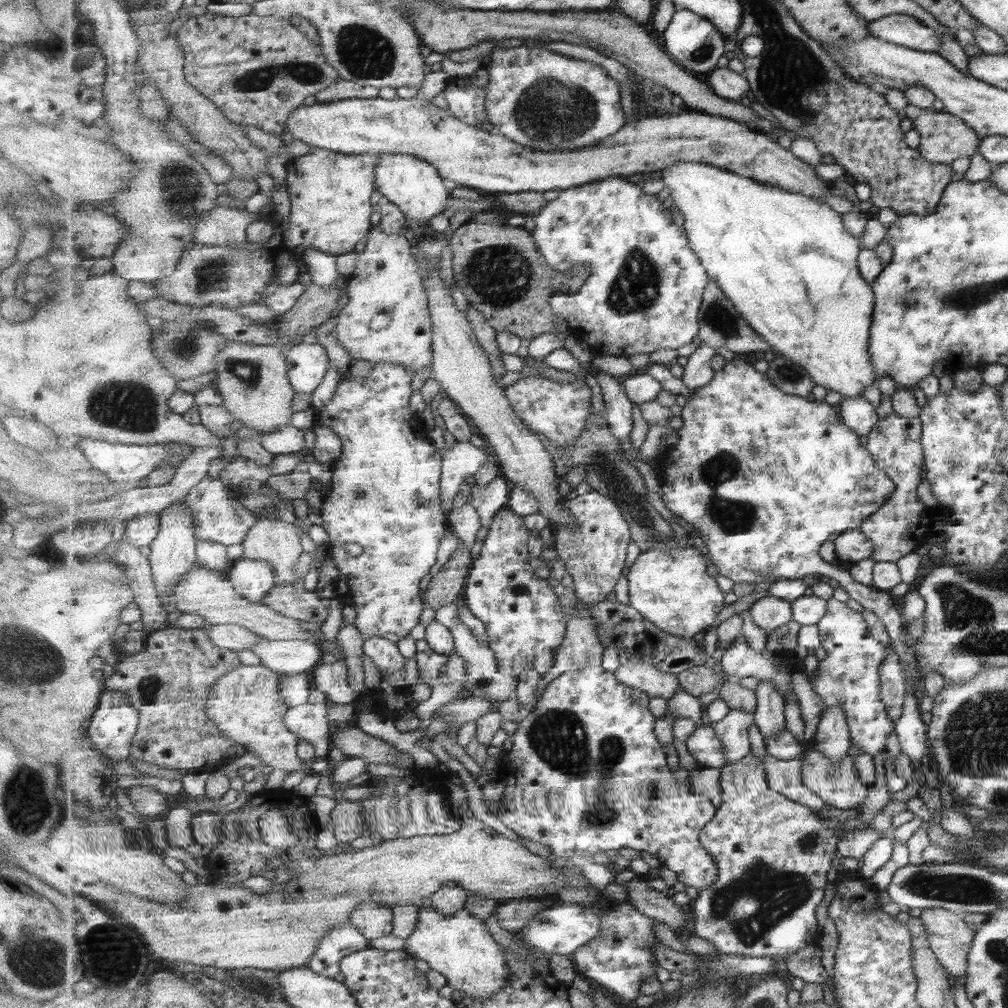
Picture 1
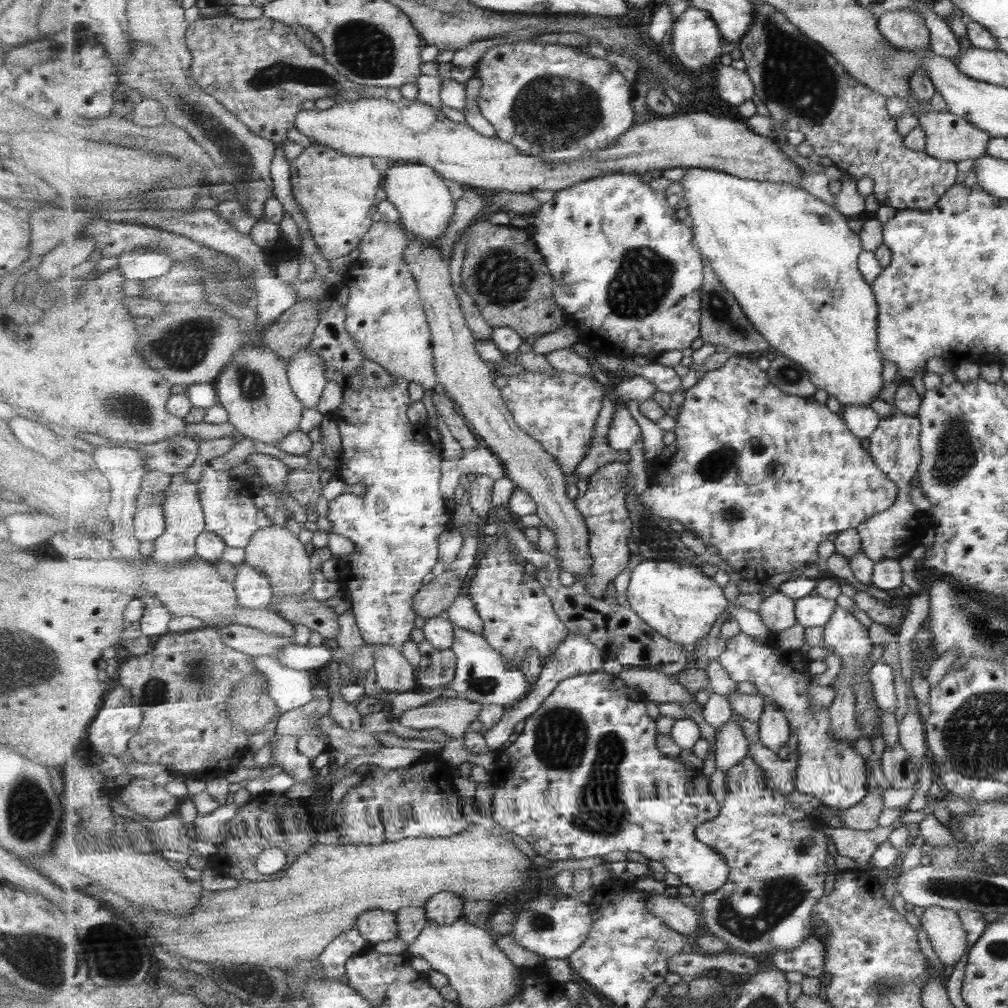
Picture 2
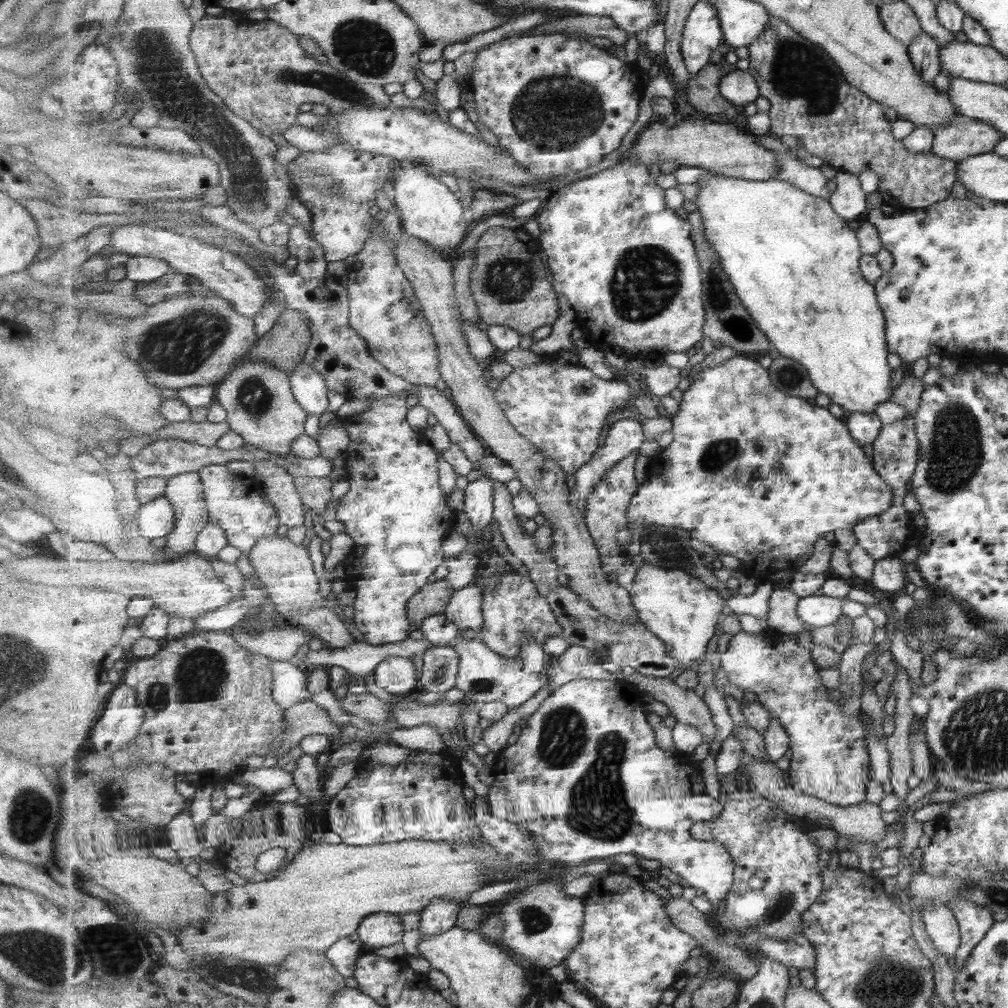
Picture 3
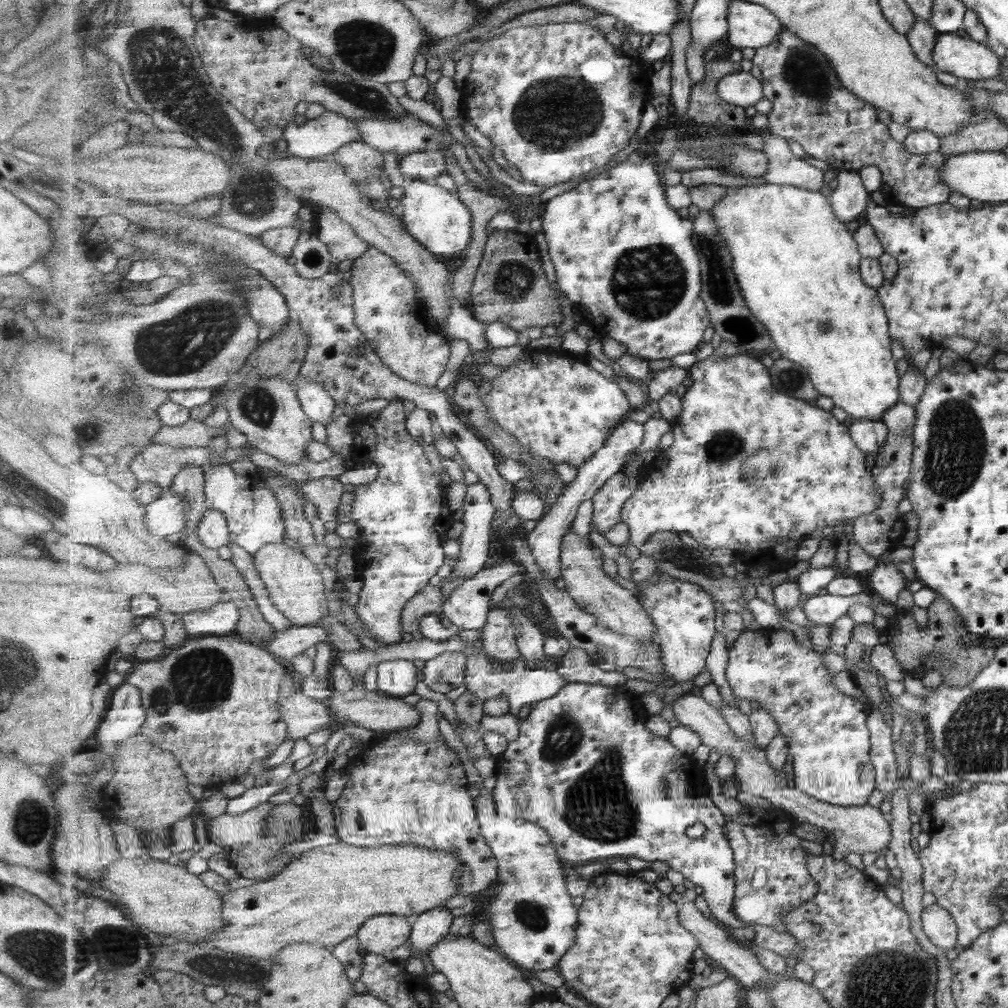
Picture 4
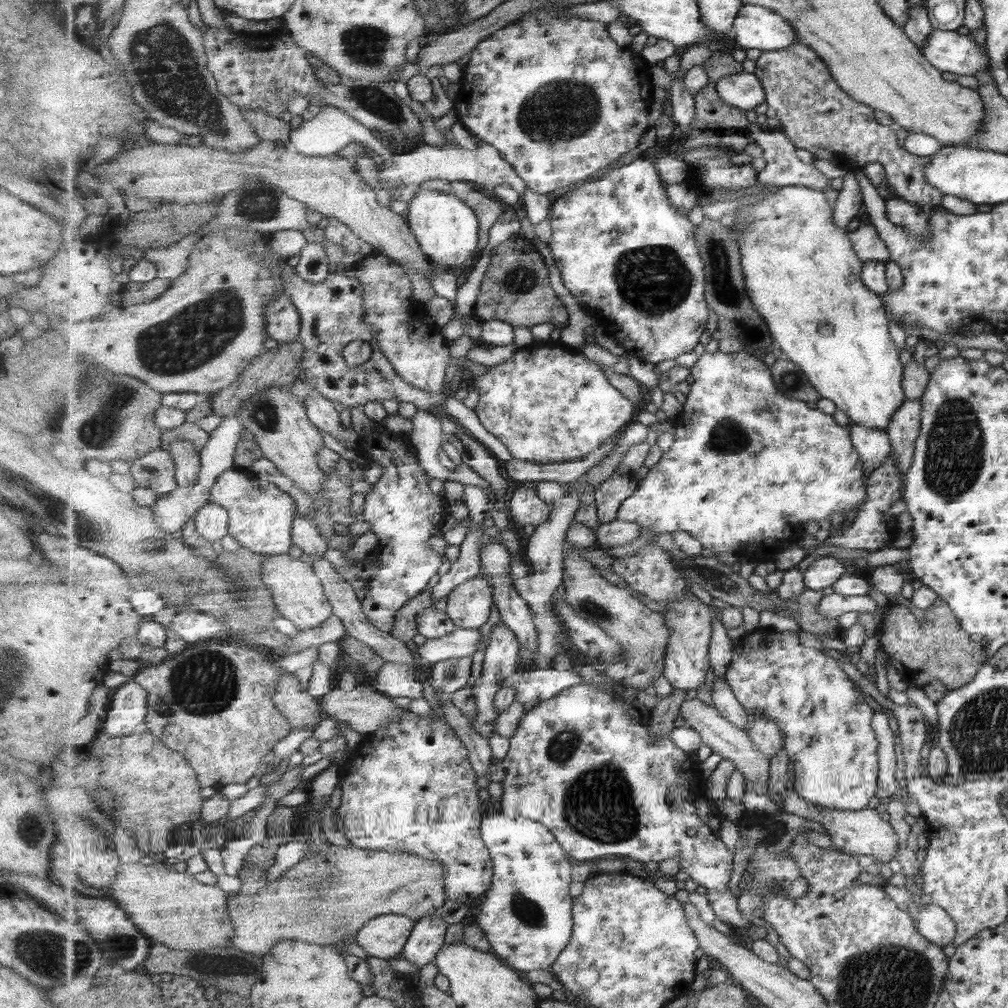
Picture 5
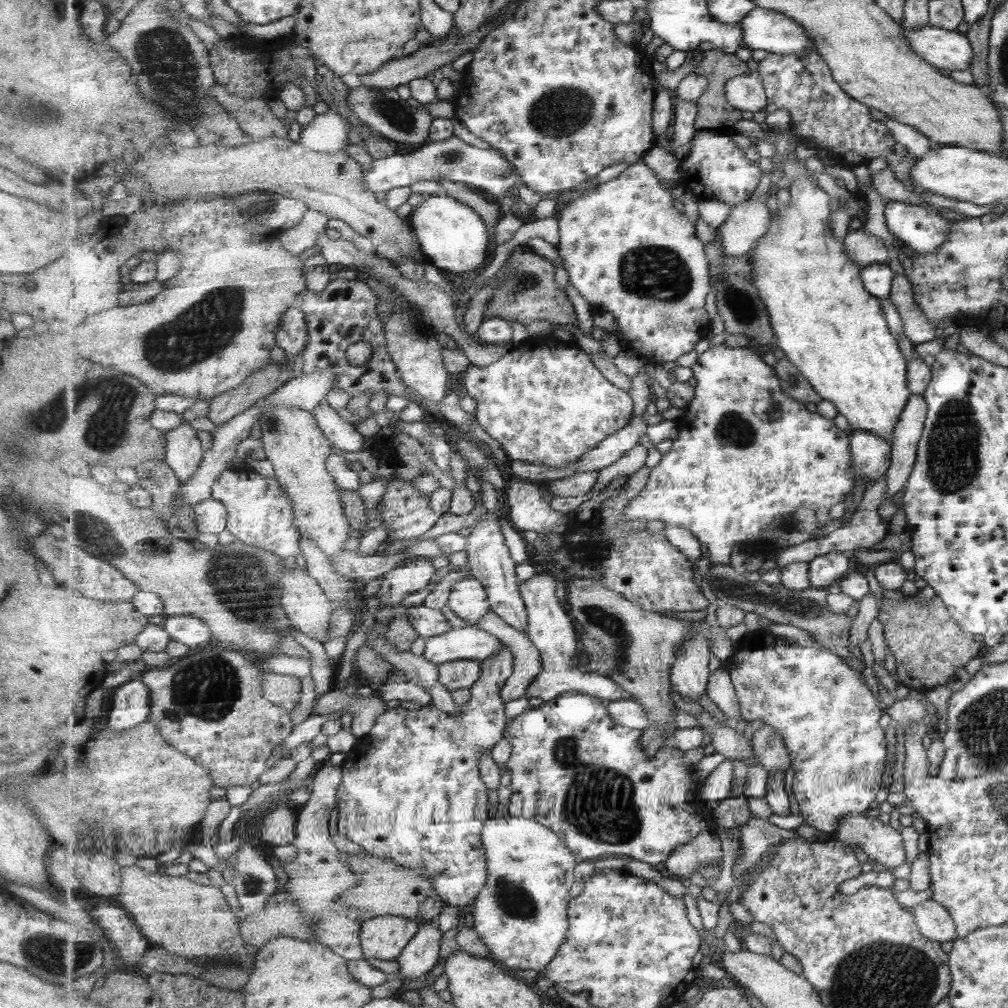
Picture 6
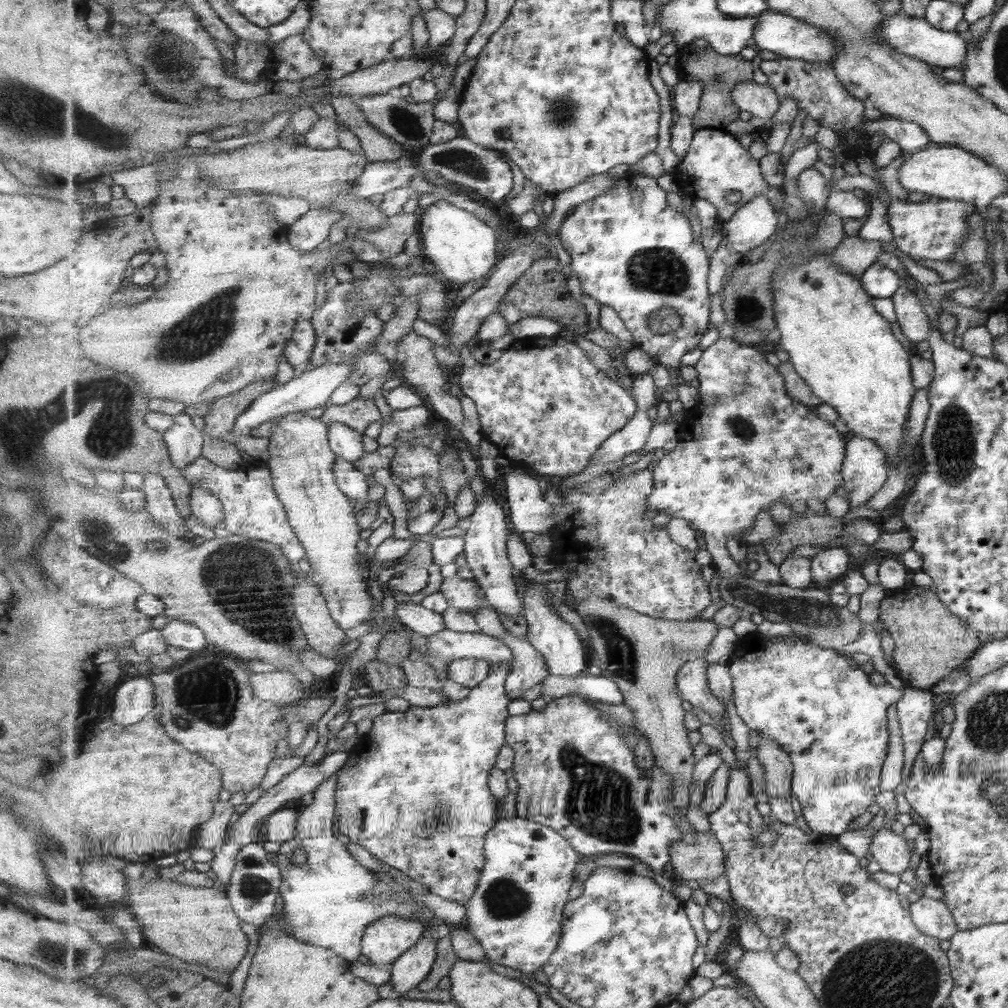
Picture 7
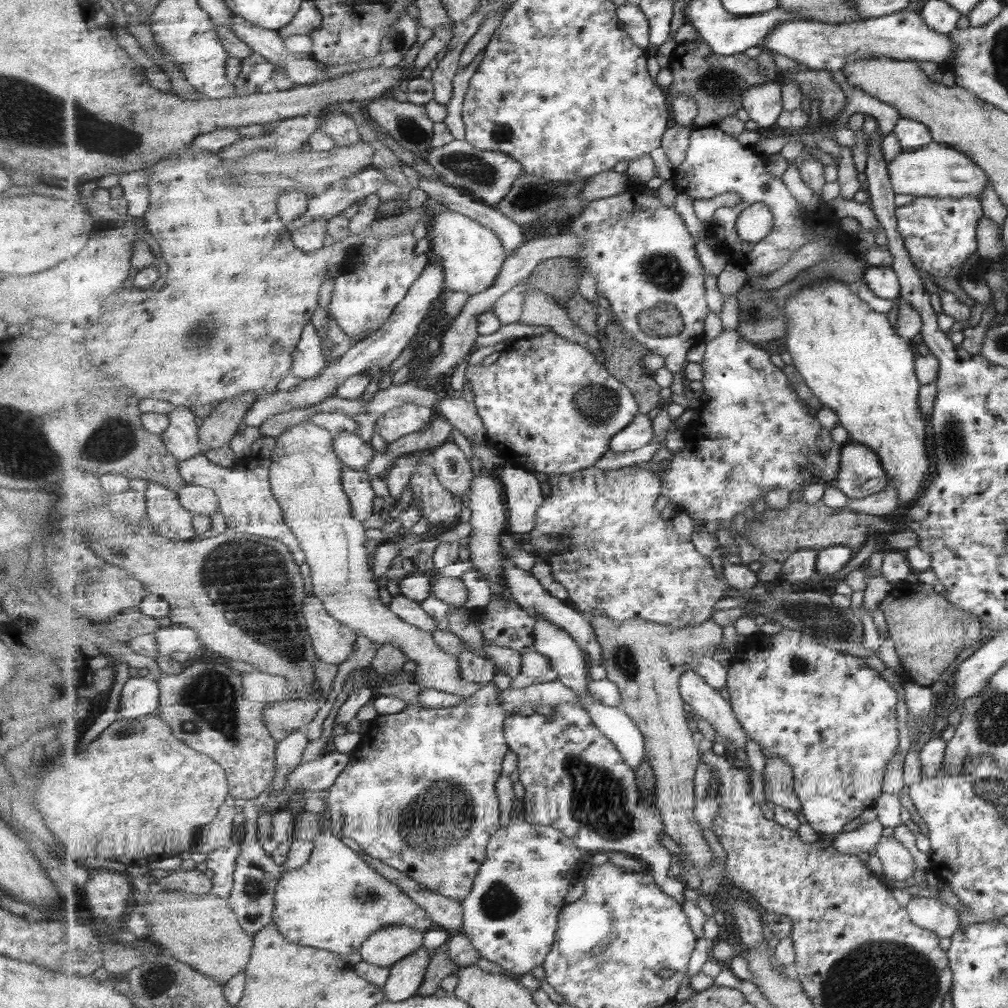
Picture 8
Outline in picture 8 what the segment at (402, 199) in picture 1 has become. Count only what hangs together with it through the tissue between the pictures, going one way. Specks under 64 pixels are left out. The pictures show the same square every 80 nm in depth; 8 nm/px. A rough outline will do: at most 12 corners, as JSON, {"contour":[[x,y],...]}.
{"contour":[[457,211],[432,215],[430,258],[448,293],[496,282],[510,252]]}

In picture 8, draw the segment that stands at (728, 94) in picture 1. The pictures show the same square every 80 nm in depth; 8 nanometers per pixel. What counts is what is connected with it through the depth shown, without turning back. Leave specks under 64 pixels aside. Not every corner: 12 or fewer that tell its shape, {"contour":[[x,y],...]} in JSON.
{"contour":[[776,79],[749,88],[744,110],[759,131],[783,112],[782,85]]}

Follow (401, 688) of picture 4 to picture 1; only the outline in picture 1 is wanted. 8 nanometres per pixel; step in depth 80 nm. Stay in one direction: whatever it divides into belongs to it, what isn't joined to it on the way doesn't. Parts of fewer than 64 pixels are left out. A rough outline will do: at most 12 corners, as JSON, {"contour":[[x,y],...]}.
{"contour":[[366,636],[364,653],[393,689],[404,680],[406,658],[396,642]]}

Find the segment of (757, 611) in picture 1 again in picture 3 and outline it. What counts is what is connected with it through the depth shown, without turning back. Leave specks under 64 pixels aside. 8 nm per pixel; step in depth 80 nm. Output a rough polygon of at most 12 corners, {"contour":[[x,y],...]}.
{"contour":[[790,588],[770,598],[768,626],[782,634],[805,628]]}

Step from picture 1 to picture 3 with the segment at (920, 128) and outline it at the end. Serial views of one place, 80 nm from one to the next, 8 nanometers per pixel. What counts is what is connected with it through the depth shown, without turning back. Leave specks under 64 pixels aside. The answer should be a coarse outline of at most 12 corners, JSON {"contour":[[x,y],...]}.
{"contour":[[953,115],[929,151],[952,161],[992,152],[992,126]]}

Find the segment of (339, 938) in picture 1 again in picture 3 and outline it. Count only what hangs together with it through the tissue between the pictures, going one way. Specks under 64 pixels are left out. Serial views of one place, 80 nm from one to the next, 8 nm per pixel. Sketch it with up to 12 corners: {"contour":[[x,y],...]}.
{"contour":[[359,934],[345,936],[326,955],[346,979],[366,951]]}

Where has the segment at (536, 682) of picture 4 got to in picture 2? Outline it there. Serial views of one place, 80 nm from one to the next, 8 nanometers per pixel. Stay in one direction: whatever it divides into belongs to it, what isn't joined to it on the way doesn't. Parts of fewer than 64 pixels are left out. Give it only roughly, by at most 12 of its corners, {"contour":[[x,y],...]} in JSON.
{"contour":[[454,625],[449,689],[482,705],[511,704],[525,673],[482,635]]}

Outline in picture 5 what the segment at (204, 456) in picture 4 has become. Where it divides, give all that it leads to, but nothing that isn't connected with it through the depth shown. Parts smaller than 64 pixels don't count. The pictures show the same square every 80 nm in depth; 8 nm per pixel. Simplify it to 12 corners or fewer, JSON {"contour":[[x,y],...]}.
{"contour":[[163,448],[132,462],[135,487],[159,497],[180,488],[173,456]]}

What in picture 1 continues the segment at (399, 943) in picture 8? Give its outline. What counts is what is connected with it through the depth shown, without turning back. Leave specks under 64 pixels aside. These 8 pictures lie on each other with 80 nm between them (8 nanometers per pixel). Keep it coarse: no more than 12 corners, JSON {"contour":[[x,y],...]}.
{"contour":[[368,900],[351,923],[369,940],[393,932],[393,908]]}

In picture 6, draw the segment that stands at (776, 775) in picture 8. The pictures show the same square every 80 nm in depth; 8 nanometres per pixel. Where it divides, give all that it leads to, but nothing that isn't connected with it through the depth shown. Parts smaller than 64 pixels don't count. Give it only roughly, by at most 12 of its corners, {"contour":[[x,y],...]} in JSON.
{"contour":[[764,724],[750,737],[768,772],[792,766],[785,739]]}

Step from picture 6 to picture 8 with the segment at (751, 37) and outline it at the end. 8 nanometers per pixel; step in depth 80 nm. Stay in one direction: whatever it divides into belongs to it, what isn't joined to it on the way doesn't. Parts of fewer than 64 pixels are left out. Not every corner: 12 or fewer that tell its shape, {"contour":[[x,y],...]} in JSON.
{"contour":[[911,9],[787,20],[762,46],[813,70],[859,57],[948,64],[958,46]]}

